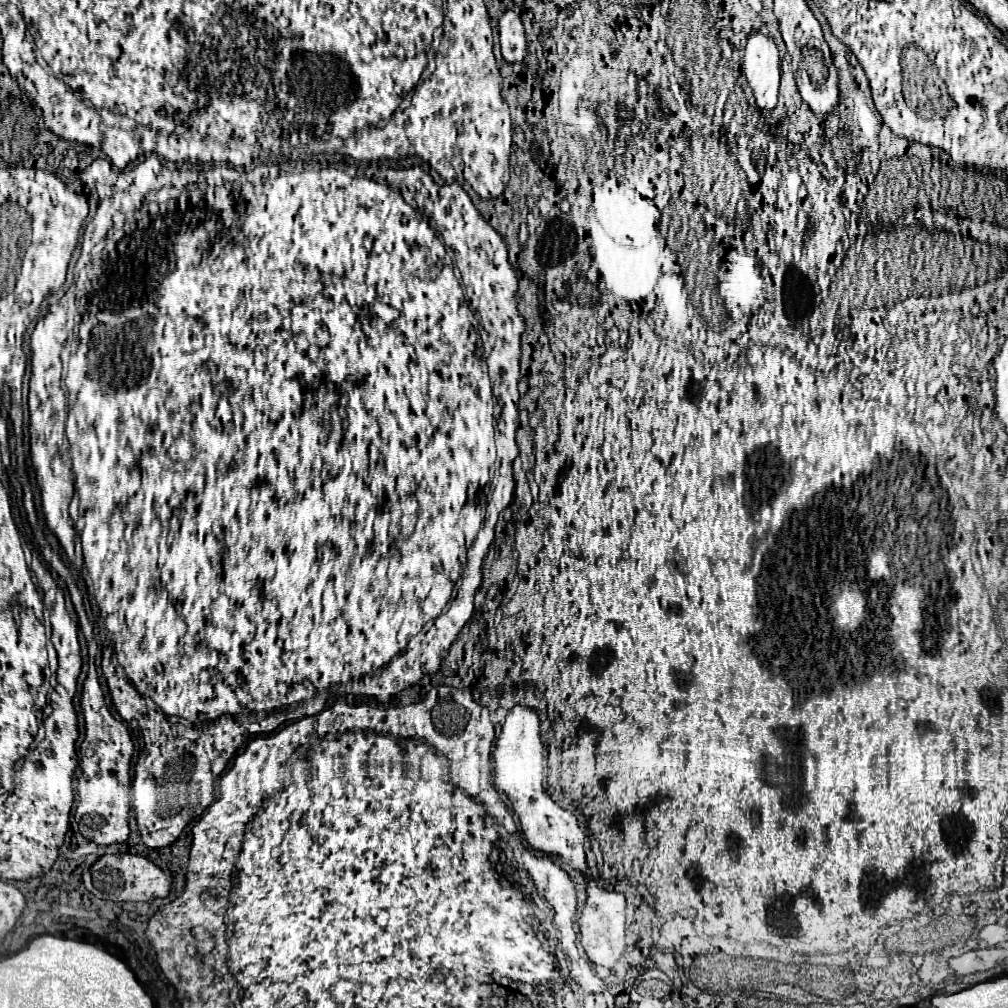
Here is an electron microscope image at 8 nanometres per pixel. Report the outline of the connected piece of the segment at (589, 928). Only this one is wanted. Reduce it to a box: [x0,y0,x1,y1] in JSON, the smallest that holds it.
[580,882,626,968]

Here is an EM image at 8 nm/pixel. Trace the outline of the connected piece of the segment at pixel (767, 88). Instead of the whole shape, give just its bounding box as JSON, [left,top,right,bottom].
[744,28,780,110]

